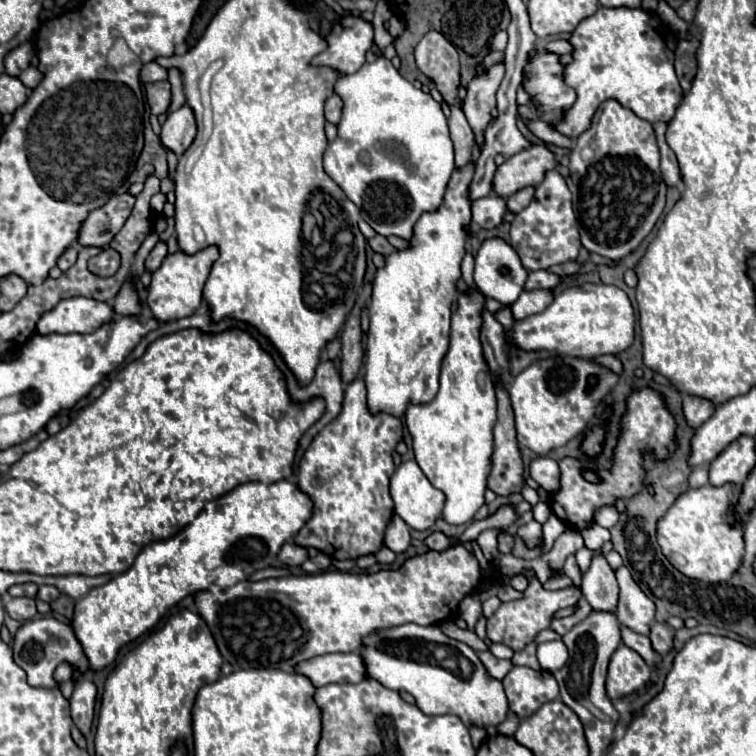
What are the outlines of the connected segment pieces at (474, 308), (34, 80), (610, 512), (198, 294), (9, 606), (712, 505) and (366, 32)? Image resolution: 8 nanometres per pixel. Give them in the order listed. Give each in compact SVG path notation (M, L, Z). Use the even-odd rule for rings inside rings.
M471 290L471 302L459 298L457 310L451 314L449 350L441 364L439 392L431 404L409 406L405 414L407 428L413 436L415 460L429 482L447 496L441 516L447 524L455 526L471 522L475 512L485 504L483 494L491 468L497 400L479 342L483 306L483 296L475 290Z
M29 66L27 70L23 70L23 72L19 74L19 78L21 78L21 82L23 82L29 90L33 90L33 88L37 88L39 82L43 80L43 74L41 74L35 66Z
M614 506L600 507L594 515L594 523L607 529L610 529L618 521L619 512Z
M215 246L201 250L199 254L193 254L193 256L187 256L183 252L167 256L163 260L163 264L153 272L153 278L151 278L151 284L147 290L147 306L153 314L153 318L159 322L171 322L171 320L191 316L201 306L203 286L205 286L205 280L207 280L209 270L217 256L219 256L219 252L215 250Z
M5 598L5 610L13 620L25 622L37 616L37 608L35 608L35 600L33 598Z
M703 486L697 490L687 490L681 494L673 506L665 512L663 518L657 520L657 544L661 552L669 558L669 562L687 578L701 580L709 584L729 580L739 568L739 558L743 556L743 530L733 528L729 522L729 506L737 500L739 488L735 486Z
M345 16L325 38L327 48L317 54L313 66L329 66L339 74L353 74L365 64L365 54L373 44L373 26L359 16Z

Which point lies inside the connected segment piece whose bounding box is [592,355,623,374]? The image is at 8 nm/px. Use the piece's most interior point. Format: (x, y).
(612, 362)

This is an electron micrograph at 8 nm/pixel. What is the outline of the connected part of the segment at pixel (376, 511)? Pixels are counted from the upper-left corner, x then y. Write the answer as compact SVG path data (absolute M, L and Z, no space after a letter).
M353 380L345 388L339 416L313 438L299 462L297 488L311 498L313 512L293 542L303 548L313 546L335 560L375 554L383 546L385 530L393 518L389 478L395 472L393 450L401 436L401 420L389 414L373 416L367 410L363 380Z

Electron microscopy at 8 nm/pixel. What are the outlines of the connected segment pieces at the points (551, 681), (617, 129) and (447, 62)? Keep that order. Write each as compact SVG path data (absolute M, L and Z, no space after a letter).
M513 666L503 678L509 708L517 716L527 716L535 712L543 702L555 700L559 696L557 682L547 670L531 670L527 666Z
M613 98L605 100L597 108L589 130L575 138L575 148L571 150L569 158L569 172L571 172L569 190L573 194L573 208L581 224L581 244L589 252L595 252L611 260L619 260L637 250L639 244L653 230L655 222L659 220L665 208L665 192L667 192L659 170L659 148L651 122L639 118L633 110L621 106Z
M427 32L421 42L415 46L417 68L435 82L435 88L441 92L443 100L449 106L463 108L463 102L457 96L459 90L459 54L457 47L451 44L441 32Z

